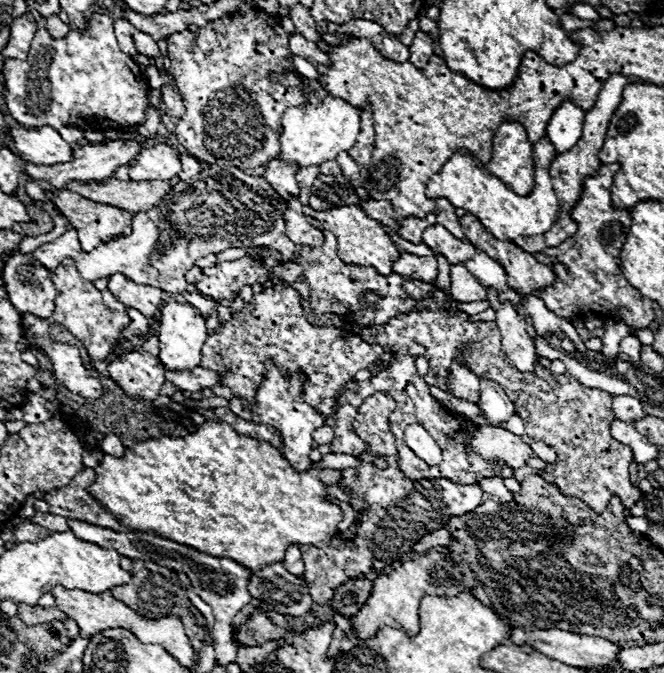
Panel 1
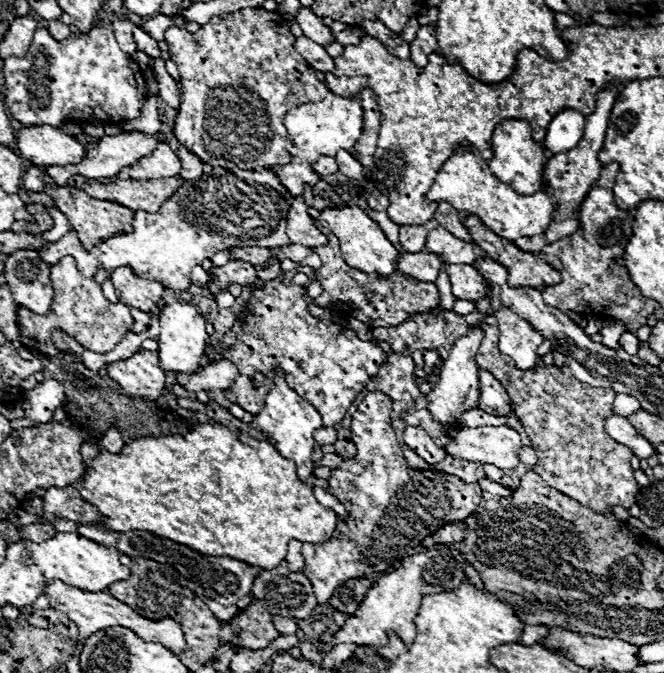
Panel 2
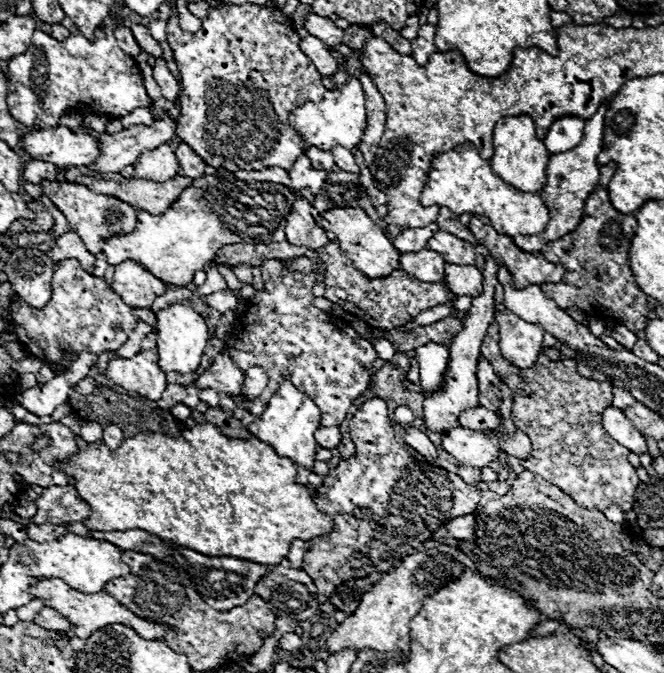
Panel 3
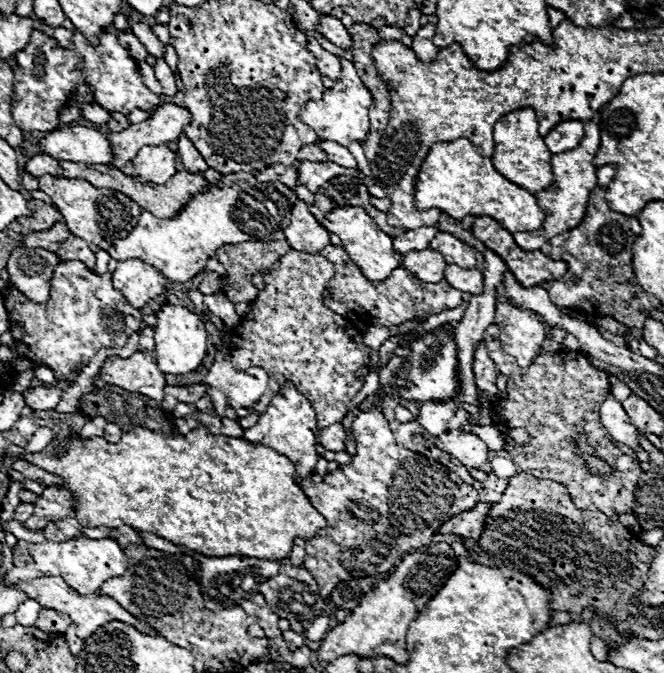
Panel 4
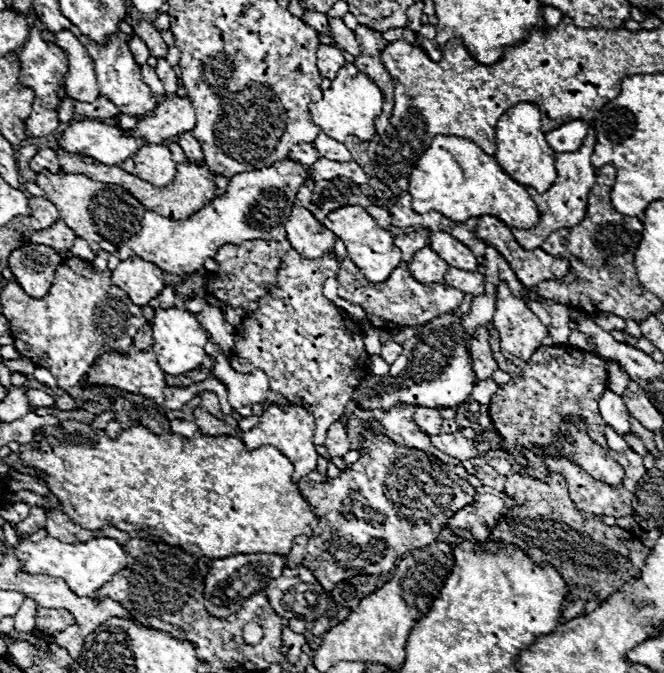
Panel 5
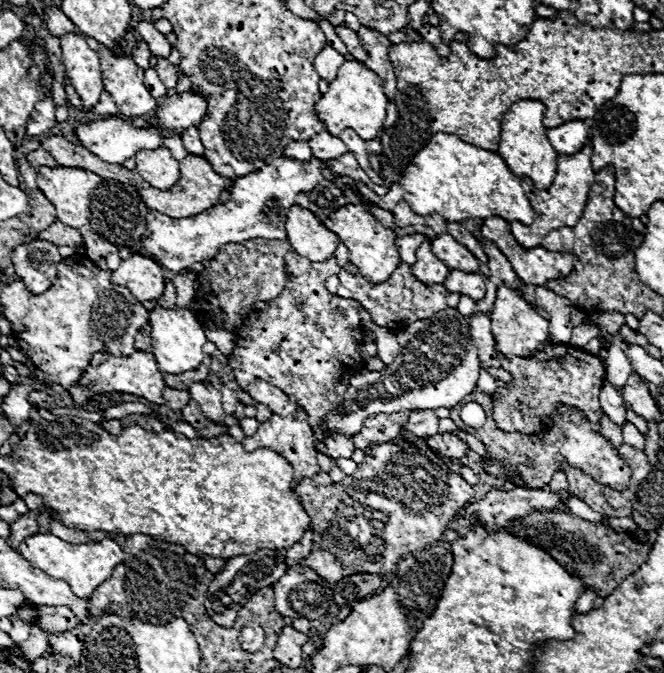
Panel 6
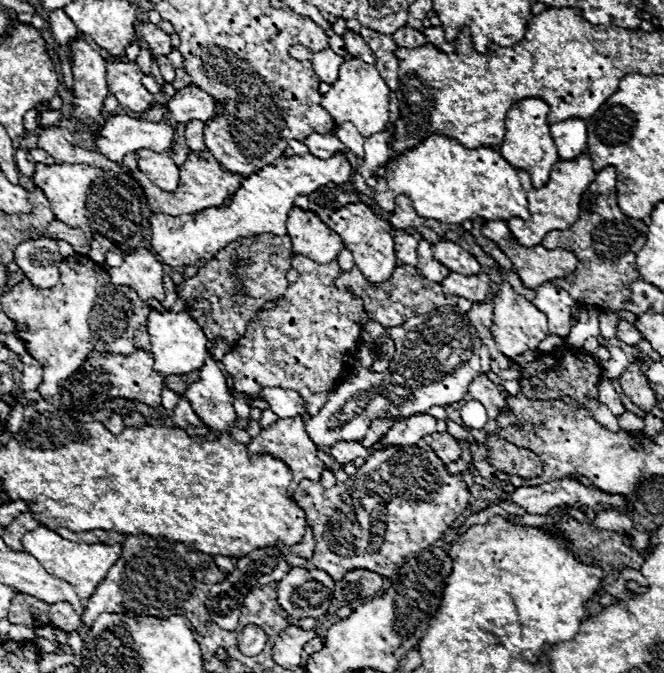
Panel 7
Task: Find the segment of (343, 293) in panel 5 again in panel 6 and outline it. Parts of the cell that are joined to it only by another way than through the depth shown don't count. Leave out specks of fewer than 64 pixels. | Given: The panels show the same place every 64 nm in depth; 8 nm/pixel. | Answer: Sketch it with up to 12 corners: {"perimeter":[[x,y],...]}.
{"perimeter":[[400,264],[390,280],[368,282],[342,268],[338,296],[358,300],[374,324],[402,328],[458,294],[424,284]]}

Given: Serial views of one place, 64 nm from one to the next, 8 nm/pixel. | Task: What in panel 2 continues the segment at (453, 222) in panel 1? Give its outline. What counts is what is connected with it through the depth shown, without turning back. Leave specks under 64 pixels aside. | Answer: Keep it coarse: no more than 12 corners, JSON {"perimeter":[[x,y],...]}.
{"perimeter":[[440,202],[434,218],[464,242],[472,242],[468,228],[450,204]]}

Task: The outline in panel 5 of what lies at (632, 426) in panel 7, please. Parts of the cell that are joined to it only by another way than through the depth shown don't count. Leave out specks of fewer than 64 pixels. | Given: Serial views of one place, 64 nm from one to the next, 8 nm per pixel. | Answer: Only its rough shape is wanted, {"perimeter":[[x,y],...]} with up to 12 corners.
{"perimeter":[[632,432],[624,436],[628,446],[634,452],[646,456],[646,446],[644,442]]}

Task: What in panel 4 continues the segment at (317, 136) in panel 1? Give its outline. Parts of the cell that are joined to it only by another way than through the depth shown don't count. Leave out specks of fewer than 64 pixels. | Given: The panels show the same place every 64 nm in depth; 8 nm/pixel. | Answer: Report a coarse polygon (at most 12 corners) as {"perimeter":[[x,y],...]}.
{"perimeter":[[306,32],[340,54],[334,88],[308,102],[302,118],[320,138],[348,146],[370,132],[372,92],[344,50]]}

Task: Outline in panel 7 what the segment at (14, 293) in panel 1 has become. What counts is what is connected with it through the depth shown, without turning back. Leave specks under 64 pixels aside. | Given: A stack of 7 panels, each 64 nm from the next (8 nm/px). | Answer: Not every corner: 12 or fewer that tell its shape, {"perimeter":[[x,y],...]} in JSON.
{"perimeter":[[28,240],[16,264],[38,288],[58,282],[58,244]]}

